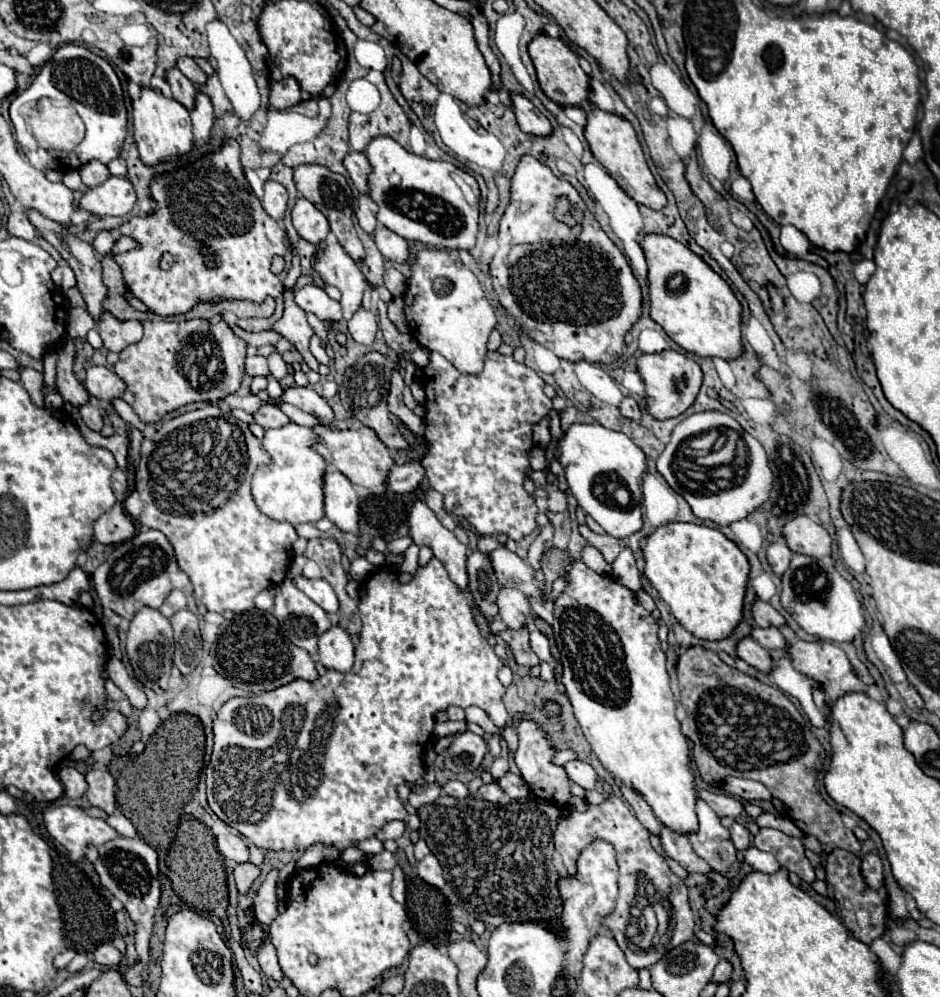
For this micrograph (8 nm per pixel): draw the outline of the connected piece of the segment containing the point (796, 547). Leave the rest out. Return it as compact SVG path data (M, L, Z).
M798 516L784 526L784 538L790 550L812 558L824 558L832 552L830 534L808 516Z

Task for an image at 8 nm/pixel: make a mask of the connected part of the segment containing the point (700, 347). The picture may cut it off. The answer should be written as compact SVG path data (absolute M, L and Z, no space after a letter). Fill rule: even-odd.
M648 234L644 236L642 250L648 262L648 288L650 288L650 316L666 334L684 350L702 358L734 360L744 354L742 346L742 304L724 278L720 278L698 254L674 238ZM680 274L682 284L668 290L672 276Z

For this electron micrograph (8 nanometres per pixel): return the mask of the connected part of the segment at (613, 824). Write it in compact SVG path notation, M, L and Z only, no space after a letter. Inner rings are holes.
M610 796L602 804L590 806L586 812L570 812L560 820L554 832L554 844L568 874L576 872L578 854L596 838L614 844L620 866L620 896L616 910L606 916L606 926L612 930L612 936L626 954L630 966L634 966L636 970L650 968L668 950L680 946L692 936L694 914L688 902L688 888L678 876L670 872L668 864L658 858L656 850L650 844L650 832L638 822L630 806L620 798Z

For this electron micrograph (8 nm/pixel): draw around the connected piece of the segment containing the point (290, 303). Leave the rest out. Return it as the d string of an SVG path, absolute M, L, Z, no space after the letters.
M284 288L282 296L284 296L284 314L272 326L272 330L280 332L284 338L288 338L296 346L296 350L304 356L304 362L312 370L318 370L320 364L318 364L318 360L308 350L308 342L314 336L314 330L312 330L312 326L306 320L306 312L294 302L294 290Z

